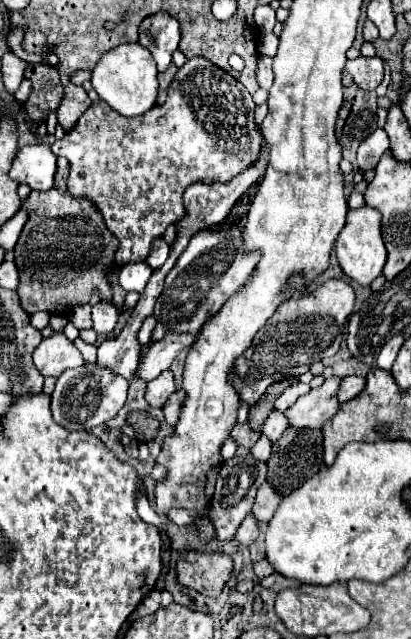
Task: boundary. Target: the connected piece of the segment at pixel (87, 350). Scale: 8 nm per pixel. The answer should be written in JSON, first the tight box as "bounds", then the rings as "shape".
{"bounds":[74,338,96,362],"shape":[[[76,338],[76,340],[74,340],[74,344],[76,344],[76,348],[82,352],[82,356],[84,356],[84,360],[86,360],[86,362],[94,362],[94,356],[96,356],[96,346],[86,344],[82,338]]]}

